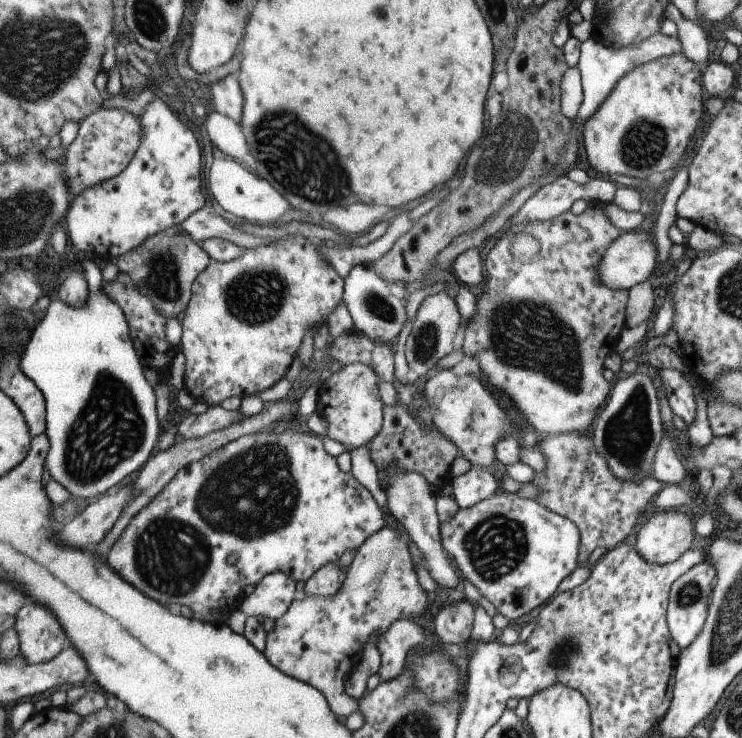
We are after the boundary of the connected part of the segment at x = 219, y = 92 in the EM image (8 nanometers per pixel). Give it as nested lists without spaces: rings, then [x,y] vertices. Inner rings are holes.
[[[227,75],[225,78],[211,83],[208,93],[211,95],[210,100],[214,112],[239,125],[242,112],[242,93],[238,81]]]

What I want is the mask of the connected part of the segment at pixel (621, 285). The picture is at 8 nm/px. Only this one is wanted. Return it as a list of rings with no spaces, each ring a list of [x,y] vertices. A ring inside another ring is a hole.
[[[652,224],[635,230],[633,234],[621,232],[620,236],[609,244],[609,247],[602,253],[601,259],[596,265],[596,278],[601,285],[617,291],[629,291],[635,284],[647,281],[651,278],[651,272],[656,262],[656,248],[647,237],[651,233]],[[644,231],[644,233],[642,233]]]

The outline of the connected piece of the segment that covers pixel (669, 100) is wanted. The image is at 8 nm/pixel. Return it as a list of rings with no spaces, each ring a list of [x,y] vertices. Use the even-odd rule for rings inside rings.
[[[680,53],[664,55],[627,72],[605,98],[601,107],[587,120],[583,132],[585,158],[597,174],[625,175],[646,180],[655,172],[662,173],[672,167],[685,154],[685,150],[702,118],[702,68],[686,60]]]

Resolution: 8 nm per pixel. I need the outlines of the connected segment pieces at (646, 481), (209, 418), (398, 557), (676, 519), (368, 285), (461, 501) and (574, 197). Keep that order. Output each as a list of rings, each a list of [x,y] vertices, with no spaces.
[[[564,433],[558,436],[542,436],[538,439],[534,450],[539,450],[547,460],[545,473],[535,473],[531,484],[543,488],[543,494],[534,498],[544,508],[550,512],[560,515],[575,524],[580,537],[580,546],[578,553],[578,564],[588,558],[589,554],[602,546],[606,550],[623,543],[629,532],[636,523],[641,522],[640,516],[647,508],[653,496],[659,492],[662,485],[651,477],[642,477],[638,484],[621,483],[613,477],[606,468],[604,457],[599,457],[593,449],[590,433]]]
[[[217,405],[209,407],[203,414],[190,415],[188,418],[184,418],[182,427],[179,429],[178,439],[202,438],[244,418],[245,416],[239,408],[236,411],[228,412]]]
[[[384,524],[378,532],[369,536],[363,544],[356,549],[355,556],[353,556],[351,564],[349,564],[346,573],[343,574],[344,580],[338,592],[335,592],[333,595],[328,595],[327,597],[316,595],[305,595],[304,597],[300,595],[300,597],[295,597],[291,602],[291,605],[286,609],[286,612],[278,620],[274,621],[273,629],[269,631],[268,634],[266,632],[262,656],[276,670],[288,675],[290,678],[309,684],[314,690],[317,690],[323,696],[323,699],[326,701],[327,707],[331,710],[331,713],[337,717],[346,718],[358,708],[357,701],[345,694],[344,683],[350,675],[352,668],[360,662],[362,651],[365,644],[367,644],[367,640],[369,640],[371,636],[375,636],[376,639],[381,637],[397,620],[415,620],[415,618],[419,618],[419,616],[424,618],[424,615],[427,614],[429,595],[421,589],[419,582],[417,582],[417,576],[411,562],[413,558],[410,556],[409,550],[407,550],[407,544],[405,541],[408,536],[401,526],[400,528],[402,529],[402,532],[397,533],[395,530],[388,528]]]
[[[683,510],[655,513],[642,521],[634,550],[645,563],[662,566],[674,562],[692,544],[692,520]]]
[[[356,265],[349,270],[347,277],[343,279],[341,299],[353,320],[354,330],[370,340],[385,344],[397,340],[407,322],[406,304],[392,296],[388,284],[375,272],[367,269],[366,265]]]
[[[475,466],[450,480],[452,500],[459,509],[471,507],[478,501],[491,497],[500,491],[499,486],[500,482],[488,471]]]
[[[565,174],[561,175],[558,180],[553,183],[546,183],[542,188],[537,190],[530,198],[519,208],[519,211],[513,216],[511,224],[519,225],[520,223],[529,223],[530,221],[545,221],[562,214],[564,211],[569,211],[574,203],[585,202],[587,204],[607,204],[612,201],[615,184],[601,180],[601,178],[591,178],[585,183],[575,183],[569,181]]]

